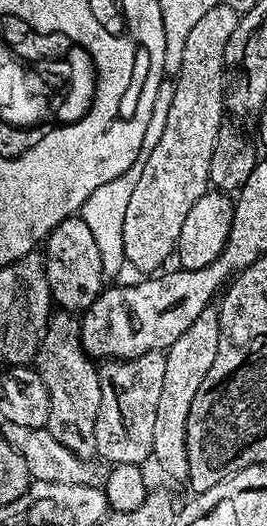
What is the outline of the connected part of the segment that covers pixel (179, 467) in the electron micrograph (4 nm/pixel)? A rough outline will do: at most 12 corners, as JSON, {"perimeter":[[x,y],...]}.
{"perimeter":[[217,307],[166,352],[152,457],[190,479],[187,425],[224,343]]}

